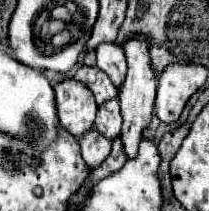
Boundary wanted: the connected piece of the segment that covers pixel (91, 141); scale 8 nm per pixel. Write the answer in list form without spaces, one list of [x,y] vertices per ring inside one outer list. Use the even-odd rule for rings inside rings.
[[[95,128],[89,130],[85,136],[81,136],[79,144],[81,144],[81,156],[89,170],[101,166],[101,162],[111,154],[111,142],[105,140],[105,136],[101,136]]]

